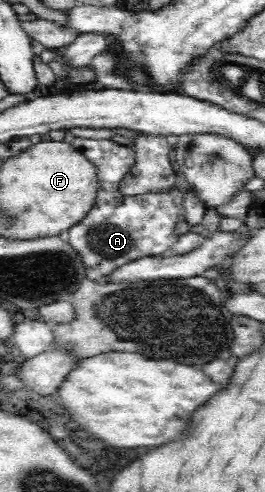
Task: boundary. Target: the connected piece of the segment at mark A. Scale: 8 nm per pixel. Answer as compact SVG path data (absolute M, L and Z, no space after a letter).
M76 137L72 144L75 149L79 150L79 153L83 153L95 165L100 177L95 205L83 221L67 231L69 234L67 240L82 254L83 261L86 262L88 279L97 282L108 281L108 277L111 277L114 271L121 268L122 265L142 257L161 255L163 251L169 249L177 241L176 233L173 231L175 224L185 221L183 208L181 208L181 196L177 193L177 188L162 195L150 195L147 193L127 196L121 192L120 181L130 173L135 165L135 147L119 144L111 139L97 140L80 137Z

